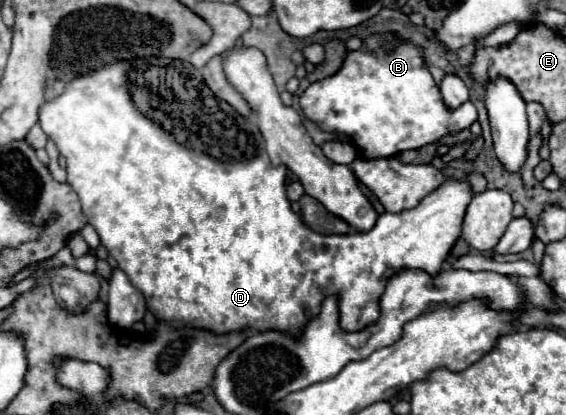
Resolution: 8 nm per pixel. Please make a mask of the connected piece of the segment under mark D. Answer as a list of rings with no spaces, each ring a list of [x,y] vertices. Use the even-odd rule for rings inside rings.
[[[139,59],[139,61],[115,61],[109,65],[101,65],[93,71],[87,71],[85,75],[75,77],[73,81],[65,83],[65,91],[61,95],[57,95],[51,101],[45,101],[41,105],[39,111],[39,125],[43,129],[43,133],[57,145],[59,153],[65,157],[67,161],[67,183],[73,187],[73,191],[79,195],[81,199],[81,209],[83,215],[87,217],[89,225],[93,225],[93,229],[97,231],[97,235],[101,237],[101,243],[107,247],[109,255],[119,263],[119,267],[127,273],[129,281],[133,287],[137,287],[147,301],[147,309],[155,313],[157,319],[175,323],[175,325],[189,325],[189,327],[207,327],[209,331],[239,331],[239,327],[251,327],[251,331],[269,331],[269,329],[277,329],[277,331],[287,331],[289,335],[299,335],[299,331],[303,329],[303,325],[319,313],[321,301],[329,295],[329,293],[337,293],[341,297],[339,309],[341,309],[341,327],[347,331],[359,331],[371,323],[375,323],[375,319],[379,317],[379,297],[385,291],[385,283],[391,275],[403,271],[403,269],[423,269],[431,275],[437,275],[441,269],[441,263],[445,261],[449,249],[453,247],[453,243],[457,241],[457,237],[461,235],[461,223],[463,223],[463,215],[467,209],[467,203],[473,197],[473,191],[469,187],[467,181],[455,181],[455,179],[447,179],[437,191],[433,191],[431,195],[427,195],[415,209],[411,211],[403,211],[403,213],[383,213],[379,215],[375,227],[371,231],[365,233],[347,233],[347,235],[319,235],[315,231],[311,231],[297,213],[293,213],[291,203],[285,195],[285,173],[287,167],[285,165],[277,165],[273,167],[269,161],[269,155],[265,151],[265,143],[263,143],[263,135],[259,131],[259,127],[255,125],[253,119],[245,119],[241,117],[229,103],[217,99],[211,89],[205,85],[199,69],[195,69],[187,59],[169,59],[167,61],[167,69],[171,69],[169,73],[173,75],[173,91],[175,95],[185,103],[191,101],[193,105],[193,125],[191,125],[191,141],[179,143],[175,141],[175,137],[171,133],[167,133],[159,123],[155,123],[153,119],[147,119],[133,103],[129,87],[127,87],[127,71],[129,67],[143,67],[143,63],[155,63],[155,59]]]

